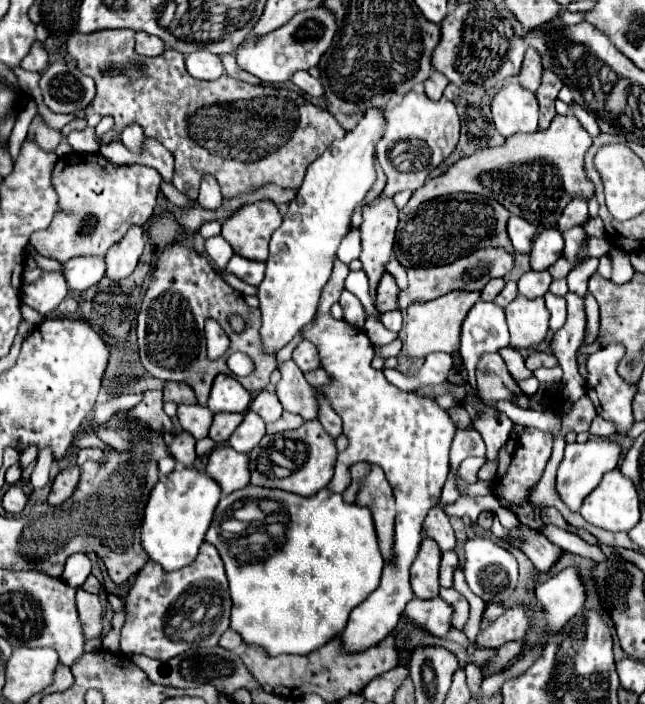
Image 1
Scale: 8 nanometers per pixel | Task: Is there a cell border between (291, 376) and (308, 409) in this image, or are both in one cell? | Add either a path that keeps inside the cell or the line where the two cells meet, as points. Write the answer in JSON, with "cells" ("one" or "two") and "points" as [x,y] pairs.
{"cells":"one","points":[[304,391]]}

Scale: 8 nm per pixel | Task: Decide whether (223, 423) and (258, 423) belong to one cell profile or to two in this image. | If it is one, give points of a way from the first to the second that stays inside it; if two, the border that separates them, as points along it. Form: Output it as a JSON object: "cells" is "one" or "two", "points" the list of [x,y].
{"cells":"two","points":[[229,442],[231,439],[231,435],[234,433],[234,430],[236,430],[236,428],[238,428],[238,426],[243,422],[245,413]]}

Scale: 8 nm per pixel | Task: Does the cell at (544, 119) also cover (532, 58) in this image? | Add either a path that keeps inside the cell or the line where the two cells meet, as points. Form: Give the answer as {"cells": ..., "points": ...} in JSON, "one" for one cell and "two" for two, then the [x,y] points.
{"cells":"two","points":[[536,93],[536,90],[538,90],[538,88],[542,85],[542,78],[545,69]]}

